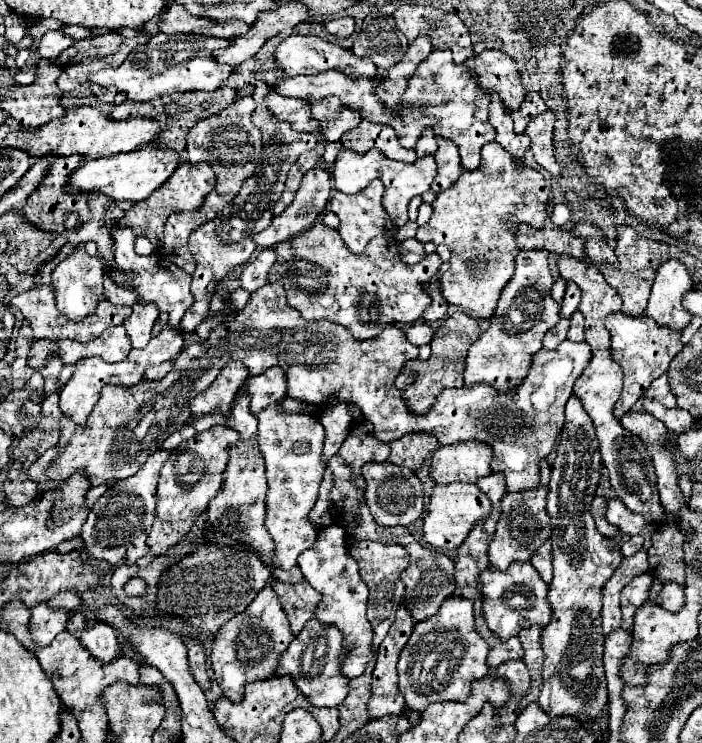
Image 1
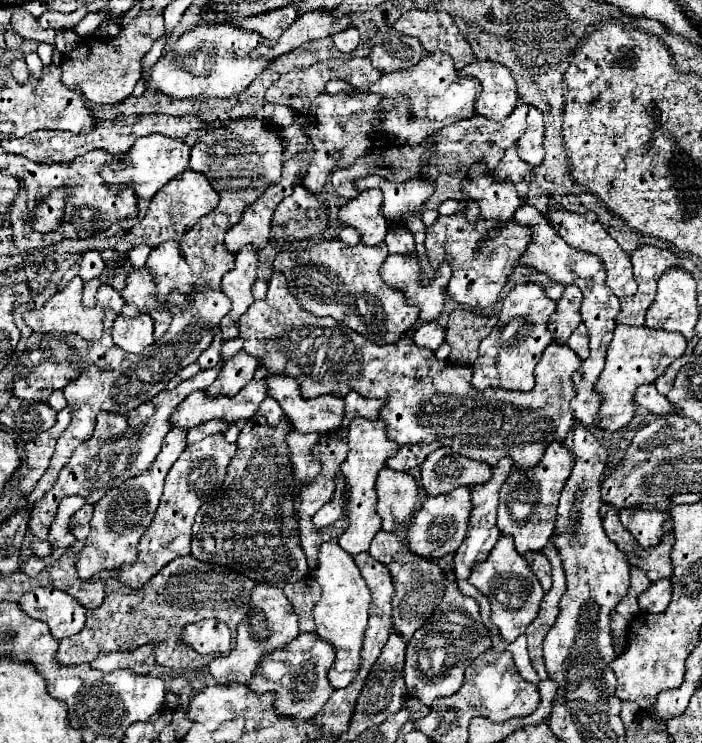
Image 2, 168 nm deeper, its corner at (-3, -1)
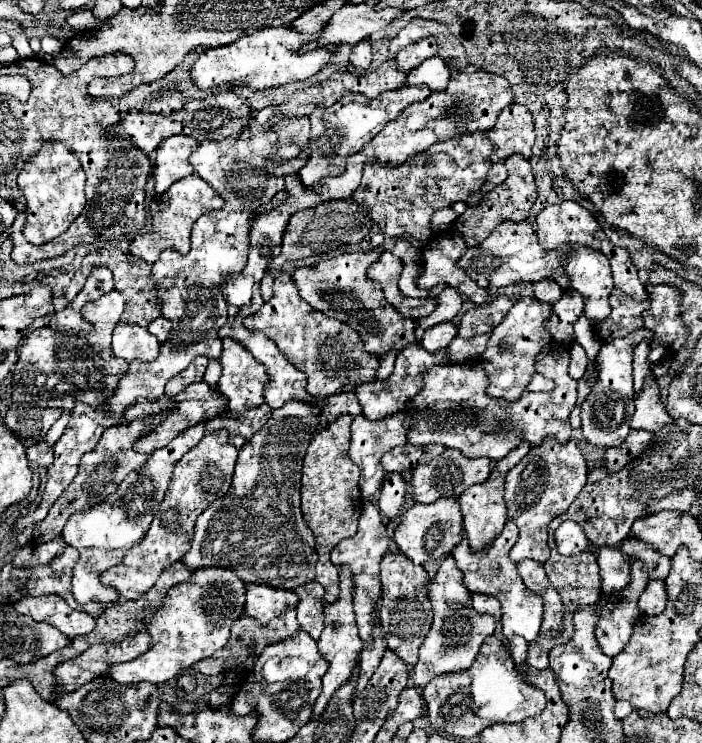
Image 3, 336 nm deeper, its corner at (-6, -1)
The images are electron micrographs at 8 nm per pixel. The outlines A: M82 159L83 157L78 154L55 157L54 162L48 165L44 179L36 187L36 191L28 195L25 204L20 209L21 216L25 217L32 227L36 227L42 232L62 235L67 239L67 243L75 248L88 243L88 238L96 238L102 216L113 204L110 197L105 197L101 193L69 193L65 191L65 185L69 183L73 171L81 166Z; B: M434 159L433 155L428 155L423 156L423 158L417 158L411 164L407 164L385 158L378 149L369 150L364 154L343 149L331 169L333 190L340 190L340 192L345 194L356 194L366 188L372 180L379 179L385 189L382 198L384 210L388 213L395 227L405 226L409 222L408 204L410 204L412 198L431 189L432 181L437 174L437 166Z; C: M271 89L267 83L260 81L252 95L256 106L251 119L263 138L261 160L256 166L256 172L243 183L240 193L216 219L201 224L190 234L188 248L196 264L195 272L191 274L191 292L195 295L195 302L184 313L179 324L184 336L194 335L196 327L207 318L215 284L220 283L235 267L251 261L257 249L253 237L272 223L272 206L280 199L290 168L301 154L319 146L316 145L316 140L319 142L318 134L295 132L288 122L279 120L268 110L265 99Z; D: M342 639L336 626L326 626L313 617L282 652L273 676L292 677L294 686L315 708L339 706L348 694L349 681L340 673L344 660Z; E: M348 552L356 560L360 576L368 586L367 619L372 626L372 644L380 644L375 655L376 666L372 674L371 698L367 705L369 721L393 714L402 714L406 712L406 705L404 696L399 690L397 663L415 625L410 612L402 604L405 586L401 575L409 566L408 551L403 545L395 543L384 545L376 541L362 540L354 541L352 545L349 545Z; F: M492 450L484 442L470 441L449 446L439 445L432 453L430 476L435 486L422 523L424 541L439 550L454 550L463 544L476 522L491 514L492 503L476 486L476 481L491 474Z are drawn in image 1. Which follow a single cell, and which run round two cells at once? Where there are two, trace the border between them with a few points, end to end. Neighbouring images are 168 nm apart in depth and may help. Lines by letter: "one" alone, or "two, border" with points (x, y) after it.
A: one
B: one
C: one
D: one
E: two, border (402, 604), (396, 610), (394, 619), (380, 643)
F: two, border (474, 483), (457, 480), (449, 483), (435, 484)

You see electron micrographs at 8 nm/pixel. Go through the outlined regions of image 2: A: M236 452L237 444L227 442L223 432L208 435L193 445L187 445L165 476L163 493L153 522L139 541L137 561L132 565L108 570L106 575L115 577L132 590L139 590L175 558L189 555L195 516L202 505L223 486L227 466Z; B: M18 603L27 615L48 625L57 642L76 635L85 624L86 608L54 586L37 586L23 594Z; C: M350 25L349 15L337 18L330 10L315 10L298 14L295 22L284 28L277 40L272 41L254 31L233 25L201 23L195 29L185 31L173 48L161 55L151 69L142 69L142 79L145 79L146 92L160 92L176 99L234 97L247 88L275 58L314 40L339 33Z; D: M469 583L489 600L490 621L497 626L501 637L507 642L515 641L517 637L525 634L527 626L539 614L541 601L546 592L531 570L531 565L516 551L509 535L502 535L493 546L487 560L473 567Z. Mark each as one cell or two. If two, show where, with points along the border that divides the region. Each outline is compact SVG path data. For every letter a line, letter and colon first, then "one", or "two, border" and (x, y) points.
A: one
B: one
C: two, border (273, 42), (261, 44), (249, 54), (251, 58), (263, 58), (270, 63)
D: one

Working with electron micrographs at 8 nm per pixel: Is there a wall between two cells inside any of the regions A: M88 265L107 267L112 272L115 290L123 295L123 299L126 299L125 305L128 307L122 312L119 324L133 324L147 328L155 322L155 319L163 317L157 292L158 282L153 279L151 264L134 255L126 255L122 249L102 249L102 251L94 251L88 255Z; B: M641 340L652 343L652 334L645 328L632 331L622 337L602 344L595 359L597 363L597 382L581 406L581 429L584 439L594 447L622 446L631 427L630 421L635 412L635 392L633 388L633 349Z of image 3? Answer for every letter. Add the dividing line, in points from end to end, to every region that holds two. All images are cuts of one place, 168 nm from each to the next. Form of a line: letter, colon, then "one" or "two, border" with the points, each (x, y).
A: one
B: one

